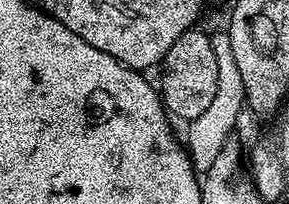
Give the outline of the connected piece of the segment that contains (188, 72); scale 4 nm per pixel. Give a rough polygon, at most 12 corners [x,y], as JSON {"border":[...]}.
{"border":[[183,32],[159,67],[174,119],[203,116],[219,85],[212,37]]}

